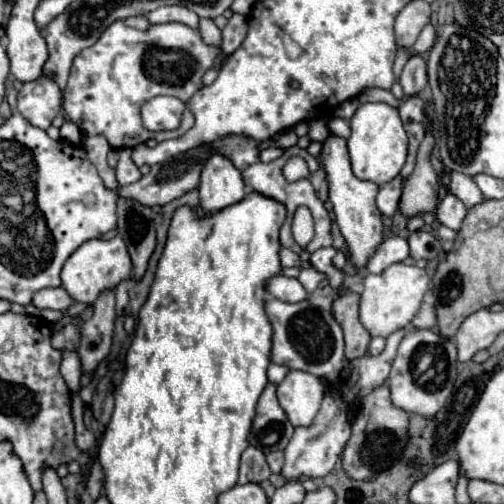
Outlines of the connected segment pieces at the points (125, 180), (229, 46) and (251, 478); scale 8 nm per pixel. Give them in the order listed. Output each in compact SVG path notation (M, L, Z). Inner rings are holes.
M128 148L120 150L120 162L118 162L118 166L116 166L116 178L118 178L118 182L120 182L122 186L132 184L132 182L136 182L136 180L142 178L138 166L132 162L130 156L132 156L132 150L128 150Z
M234 14L234 16L228 20L226 28L222 30L222 44L220 44L220 46L222 46L222 52L216 59L214 68L220 69L223 56L232 54L236 48L240 48L240 44L242 44L242 40L244 40L246 32L248 32L246 16Z
M248 446L242 454L242 462L240 462L240 478L238 484L248 484L248 482L256 482L260 484L262 480L266 480L270 476L270 468L266 464L264 452L260 452L260 448Z

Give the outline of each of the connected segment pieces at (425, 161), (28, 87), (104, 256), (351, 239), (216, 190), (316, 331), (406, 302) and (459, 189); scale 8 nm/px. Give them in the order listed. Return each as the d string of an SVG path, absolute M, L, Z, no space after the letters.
M426 134L418 148L416 168L404 182L404 192L398 204L398 212L406 218L434 212L438 206L438 174L430 164L430 152L434 146L434 138Z
M40 76L32 82L22 84L18 94L18 110L20 114L38 128L48 128L54 116L60 114L64 102L64 92L54 80L54 76Z
M120 236L112 238L112 240L88 240L84 242L64 264L62 268L62 288L76 300L76 302L84 302L84 304L92 304L96 300L96 296L100 296L100 292L104 288L114 288L118 282L126 280L132 276L132 260L128 256L128 248L124 244L124 240Z
M328 136L324 146L322 146L322 160L324 160L324 170L328 174L328 184L330 184L330 202L334 206L334 220L346 240L348 248L348 260L356 268L366 268L370 256L374 256L376 248L384 240L384 224L382 224L382 214L376 208L376 194L378 194L378 184L374 182L364 182L358 180L350 168L350 158L346 150L346 140L340 136Z
M212 154L200 178L200 208L204 214L220 212L246 196L246 184L240 170L220 154Z
M268 298L264 310L274 330L270 350L270 360L274 364L282 364L290 370L310 372L326 380L328 384L334 384L342 376L348 366L348 360L344 358L342 332L336 320L332 320L332 312L326 312L324 316L324 312L312 306L308 300L302 300L300 304L288 304L276 298Z
M404 262L388 266L380 274L366 274L364 292L360 296L360 322L372 336L390 336L396 330L406 328L420 310L422 298L428 292L430 278L418 266L408 266Z
M454 172L452 174L452 184L450 184L450 192L460 198L466 208L472 208L480 202L484 202L484 196L480 192L480 188L476 186L476 182L470 178L470 176L464 176L460 172Z

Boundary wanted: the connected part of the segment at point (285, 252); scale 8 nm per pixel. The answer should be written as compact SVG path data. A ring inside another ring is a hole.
M282 248L280 250L280 264L282 268L288 268L288 266L304 266L304 262L300 260L300 256L288 248Z

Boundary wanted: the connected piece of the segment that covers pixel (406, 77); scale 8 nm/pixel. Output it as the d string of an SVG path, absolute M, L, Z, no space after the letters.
M414 56L414 58L410 58L406 62L404 72L402 72L398 82L400 82L406 96L416 96L418 92L422 92L422 88L428 82L428 78L426 78L426 62L422 60L422 56Z

